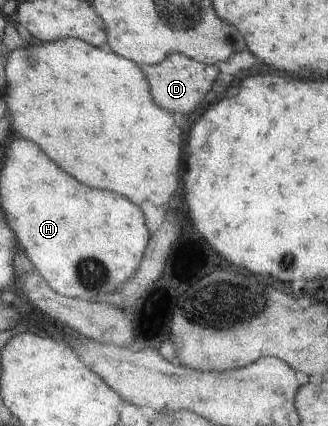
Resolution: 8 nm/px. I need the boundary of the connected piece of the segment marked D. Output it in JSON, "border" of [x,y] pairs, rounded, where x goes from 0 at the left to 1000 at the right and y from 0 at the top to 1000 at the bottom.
{"border":[[[527,124],[491,150],[439,153],[436,160],[442,178],[454,178],[454,192],[466,197],[473,242],[515,263],[552,263],[564,275],[601,258],[601,249],[668,183],[665,153],[634,153],[552,124]]]}

